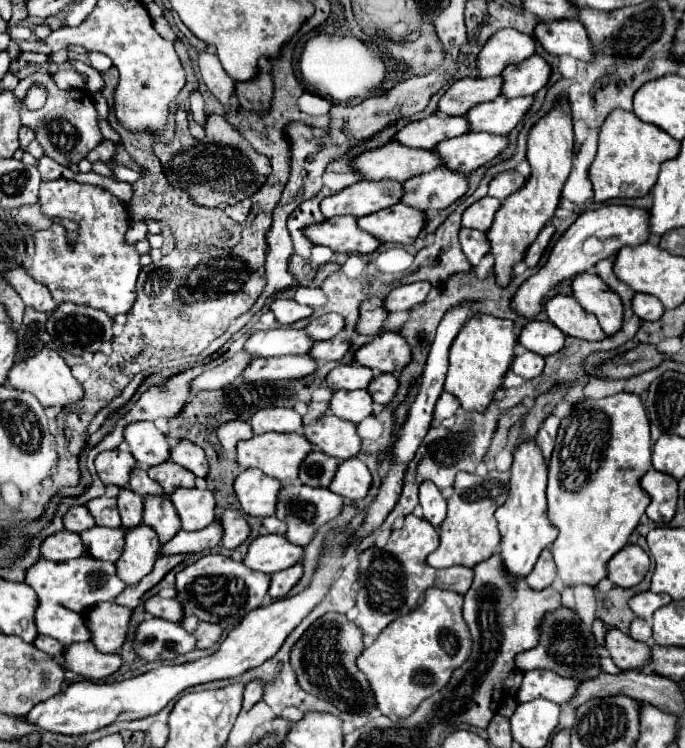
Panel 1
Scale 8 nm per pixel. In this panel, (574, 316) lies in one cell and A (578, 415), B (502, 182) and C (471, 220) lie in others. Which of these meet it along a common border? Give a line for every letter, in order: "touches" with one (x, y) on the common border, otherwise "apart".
A: apart
B: apart
C: apart

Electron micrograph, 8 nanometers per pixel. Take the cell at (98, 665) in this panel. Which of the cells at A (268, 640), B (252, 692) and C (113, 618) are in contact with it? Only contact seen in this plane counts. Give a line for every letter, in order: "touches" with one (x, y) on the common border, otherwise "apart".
A: touches (93, 680)
B: apart
C: touches (101, 651)

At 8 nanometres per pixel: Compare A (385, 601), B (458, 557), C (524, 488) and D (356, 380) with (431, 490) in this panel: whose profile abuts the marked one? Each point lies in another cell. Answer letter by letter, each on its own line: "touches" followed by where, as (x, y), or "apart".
A: touches (430, 523)
B: touches (445, 514)
C: apart
D: apart

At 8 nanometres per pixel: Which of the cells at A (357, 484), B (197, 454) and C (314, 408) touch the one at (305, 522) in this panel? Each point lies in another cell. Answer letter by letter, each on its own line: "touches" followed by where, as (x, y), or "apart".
A: touches (336, 493)
B: apart
C: apart

